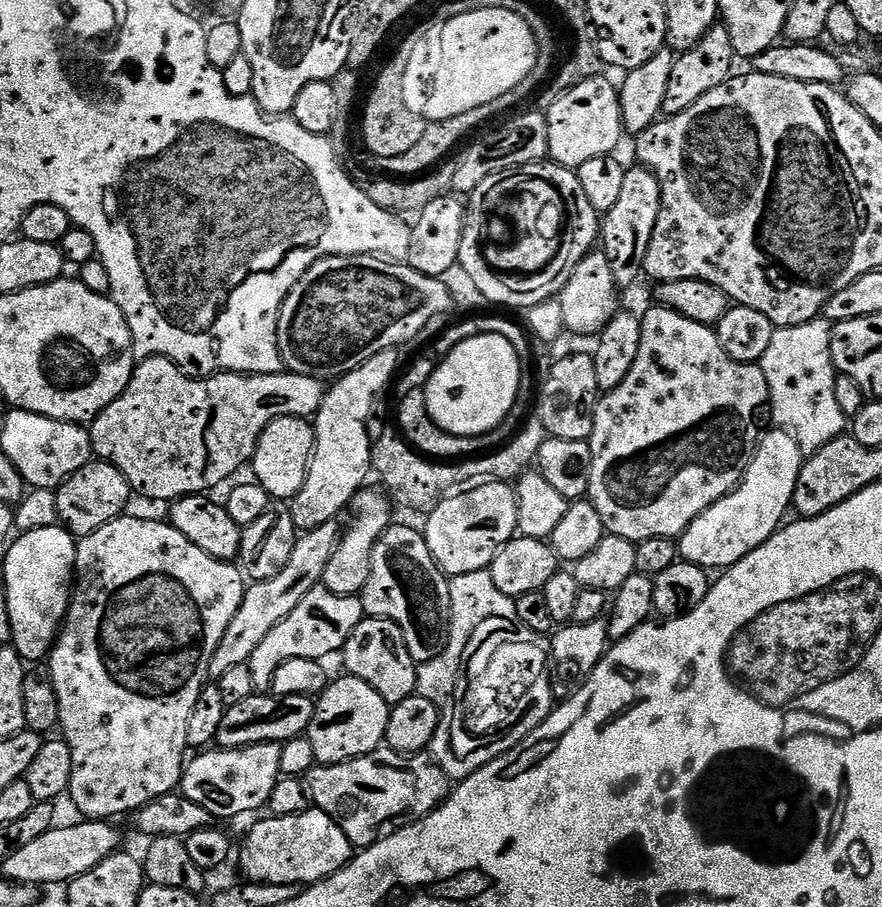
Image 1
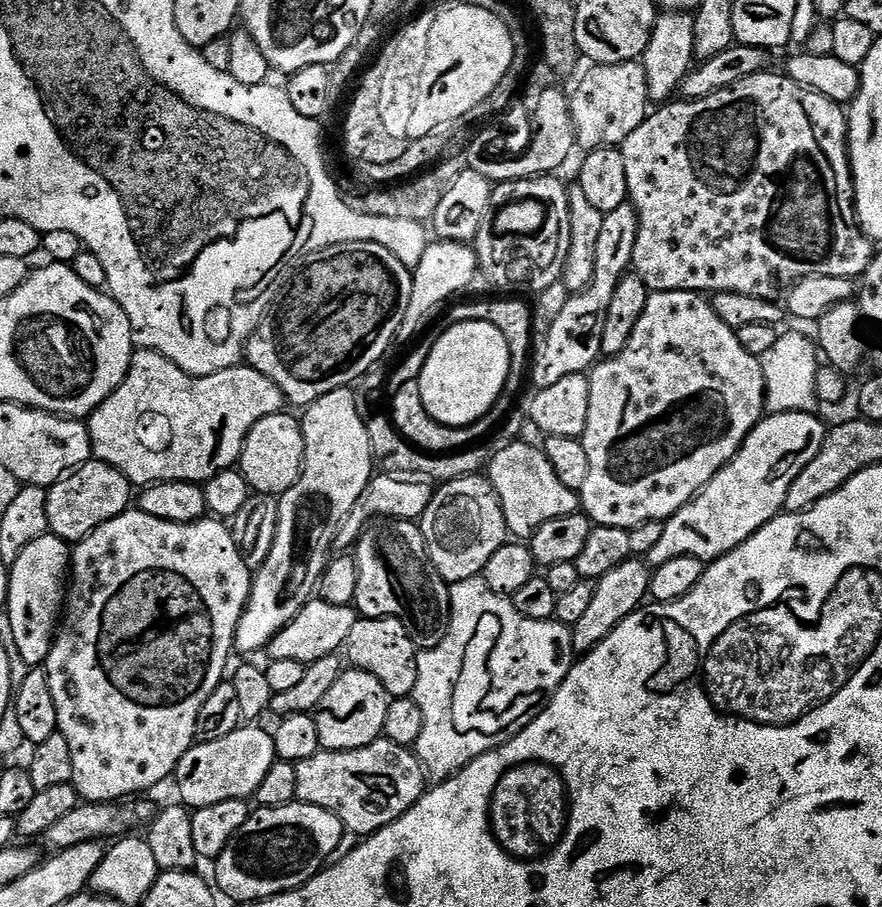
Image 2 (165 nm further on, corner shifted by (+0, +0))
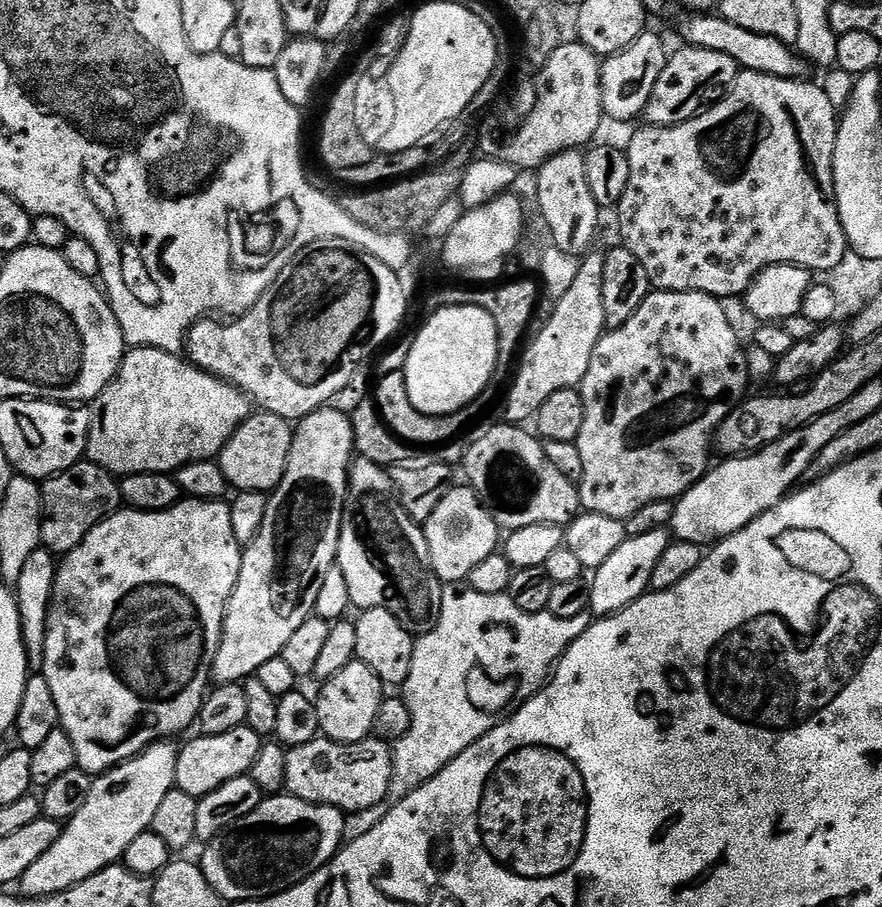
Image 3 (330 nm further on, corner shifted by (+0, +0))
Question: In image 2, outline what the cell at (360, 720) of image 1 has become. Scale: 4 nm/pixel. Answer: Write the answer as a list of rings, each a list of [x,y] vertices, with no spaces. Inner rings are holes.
[[[355,670],[341,671],[338,682],[334,682],[334,687],[327,692],[326,698],[318,702],[314,713],[321,749],[349,752],[381,739],[389,699],[388,691],[382,682],[378,682],[378,678],[374,678],[374,674]]]

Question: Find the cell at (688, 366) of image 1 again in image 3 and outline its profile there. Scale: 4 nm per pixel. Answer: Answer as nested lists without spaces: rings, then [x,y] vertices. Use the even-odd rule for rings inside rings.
[[[652,290],[628,322],[605,331],[598,346],[594,346],[594,358],[590,358],[590,370],[586,370],[586,378],[580,383],[578,389],[586,410],[586,418],[582,418],[580,437],[574,442],[582,454],[582,478],[578,481],[578,487],[580,507],[583,511],[606,514],[610,518],[623,521],[629,520],[631,516],[638,514],[638,510],[642,510],[642,506],[650,506],[650,502],[679,500],[684,491],[687,488],[693,488],[708,471],[710,467],[708,451],[710,453],[713,451],[716,427],[724,421],[730,406],[745,399],[749,391],[748,383],[750,383],[745,345],[740,345],[740,336],[732,329],[732,324],[728,321],[728,312],[720,304],[723,303],[717,297],[701,292]]]

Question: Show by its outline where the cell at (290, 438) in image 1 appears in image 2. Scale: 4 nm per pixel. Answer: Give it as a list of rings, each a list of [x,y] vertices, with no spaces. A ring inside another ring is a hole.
[[[283,411],[270,418],[262,418],[262,422],[250,430],[242,446],[238,471],[244,475],[253,493],[279,498],[294,486],[294,482],[298,482],[304,465],[304,429],[297,417],[295,420],[288,415]]]

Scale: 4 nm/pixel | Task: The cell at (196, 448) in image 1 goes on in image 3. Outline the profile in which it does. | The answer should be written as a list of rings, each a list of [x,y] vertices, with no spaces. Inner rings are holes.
[[[129,347],[116,377],[90,404],[92,425],[88,435],[87,459],[123,478],[143,472],[175,473],[190,462],[216,460],[230,438],[253,415],[254,405],[240,389],[219,380],[189,362],[183,355],[157,348]]]

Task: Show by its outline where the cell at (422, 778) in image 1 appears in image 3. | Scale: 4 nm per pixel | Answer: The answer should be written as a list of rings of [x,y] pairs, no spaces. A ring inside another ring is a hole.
[[[317,738],[286,751],[287,795],[297,796],[311,804],[328,804],[341,812],[370,810],[386,798],[392,781],[393,749],[383,740],[369,738],[353,744],[335,744]]]

